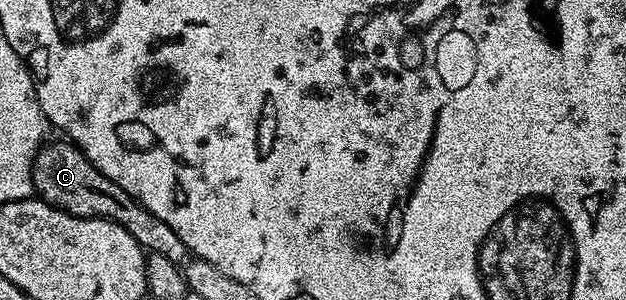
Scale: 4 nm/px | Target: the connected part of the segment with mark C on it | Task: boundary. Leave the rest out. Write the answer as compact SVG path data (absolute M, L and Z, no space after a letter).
M48 141L39 149L33 160L31 179L35 185L35 194L42 201L78 218L104 218L115 222L121 228L125 228L144 251L160 254L180 264L188 261L187 246L181 240L181 236L177 236L177 232L173 232L173 228L165 224L165 220L157 220L157 216L153 216L149 208L131 198L129 192L113 184L109 176L93 168L91 161L76 148L74 142L59 141L63 142Z

